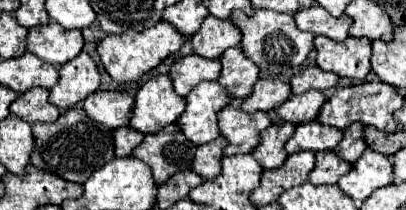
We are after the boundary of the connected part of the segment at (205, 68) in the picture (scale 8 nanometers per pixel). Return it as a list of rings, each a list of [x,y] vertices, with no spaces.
[[[187,55],[175,61],[169,73],[169,77],[173,79],[175,91],[183,97],[187,97],[197,83],[215,81],[219,75],[221,75],[221,63],[199,55]]]

